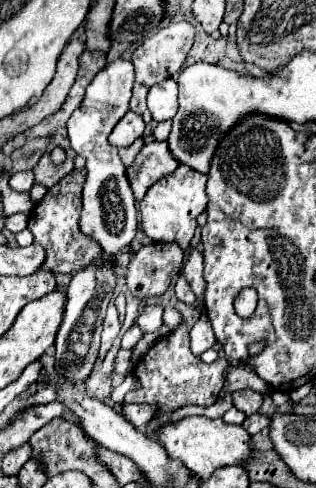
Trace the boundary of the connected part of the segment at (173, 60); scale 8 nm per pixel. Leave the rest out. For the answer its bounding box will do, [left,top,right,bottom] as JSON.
[130,21,194,113]

